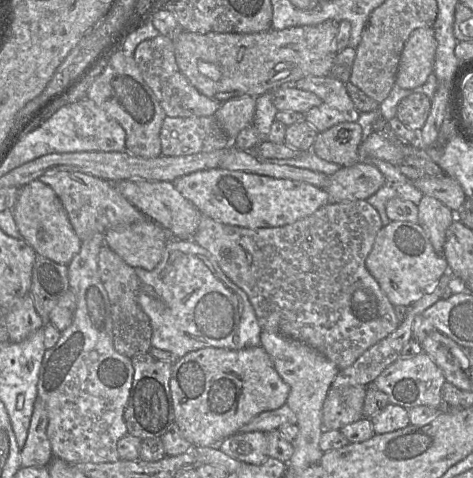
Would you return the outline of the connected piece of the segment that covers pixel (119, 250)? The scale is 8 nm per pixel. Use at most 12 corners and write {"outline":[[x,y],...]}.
{"outline":[[147,218],[104,234],[133,268],[151,271],[169,233]]}

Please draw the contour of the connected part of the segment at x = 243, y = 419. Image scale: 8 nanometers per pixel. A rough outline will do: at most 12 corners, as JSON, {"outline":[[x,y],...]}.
{"outline":[[260,345],[172,365],[174,424],[217,447],[290,387]]}

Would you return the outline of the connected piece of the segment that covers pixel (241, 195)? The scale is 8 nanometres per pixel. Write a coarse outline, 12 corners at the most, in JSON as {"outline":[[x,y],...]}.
{"outline":[[223,168],[173,184],[202,215],[251,229],[329,203],[306,182]]}

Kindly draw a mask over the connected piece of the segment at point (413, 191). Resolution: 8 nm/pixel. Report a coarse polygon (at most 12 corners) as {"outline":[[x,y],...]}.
{"outline":[[373,157],[360,162],[374,165],[385,184],[366,199],[384,226],[390,199],[410,200],[418,206],[423,193],[399,166]]}

